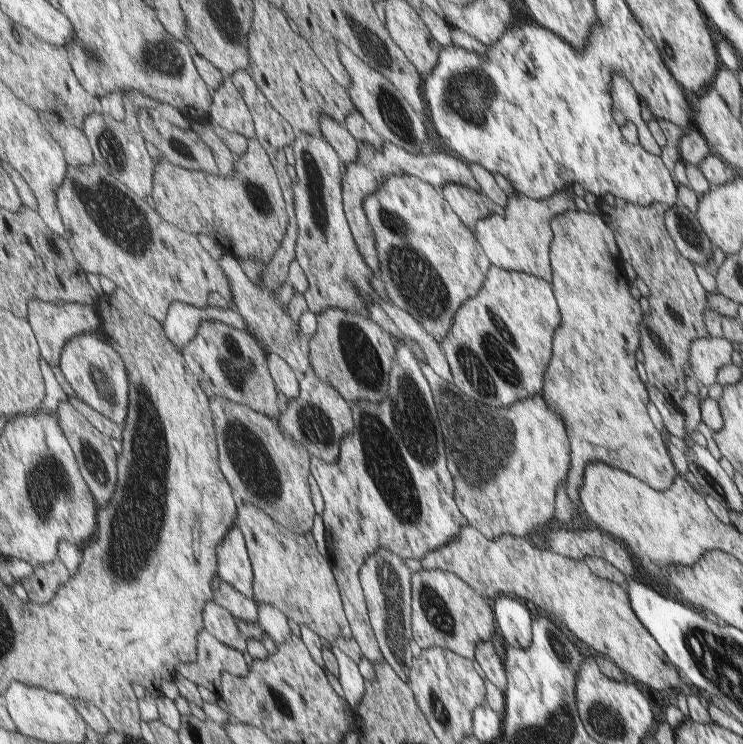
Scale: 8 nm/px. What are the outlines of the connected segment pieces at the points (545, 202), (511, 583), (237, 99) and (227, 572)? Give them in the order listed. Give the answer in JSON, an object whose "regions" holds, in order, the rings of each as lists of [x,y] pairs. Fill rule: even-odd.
{"regions":[[[[572,187],[541,200],[529,198],[521,193],[507,196],[507,203],[501,214],[494,213],[476,222],[477,242],[481,244],[482,250],[496,267],[508,271],[521,271],[551,284],[553,282],[550,254],[553,241],[552,222],[569,209],[577,209],[574,198]]],[[[468,525],[461,530],[459,537],[440,549],[430,551],[419,561],[422,569],[456,574],[489,598],[518,596],[533,602],[592,650],[601,652],[624,673],[654,691],[666,688],[679,691],[680,684],[683,684],[677,667],[630,608],[626,590],[594,576],[582,559],[570,559],[551,550],[541,551],[524,537],[506,534],[498,539],[486,539],[480,531]]],[[[226,76],[218,90],[213,90],[212,117],[224,128],[238,132],[248,140],[255,138],[254,116],[240,88]]],[[[236,526],[230,532],[230,538],[218,550],[218,575],[225,583],[240,590],[244,595],[254,599],[254,568],[252,556],[249,554],[245,532]]]]}

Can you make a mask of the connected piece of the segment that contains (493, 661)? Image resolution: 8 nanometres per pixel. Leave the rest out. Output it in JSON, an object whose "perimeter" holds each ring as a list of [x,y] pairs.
{"perimeter":[[[482,642],[477,647],[477,658],[475,659],[486,673],[486,679],[502,692],[508,688],[505,661],[506,654],[498,650],[498,642]]]}

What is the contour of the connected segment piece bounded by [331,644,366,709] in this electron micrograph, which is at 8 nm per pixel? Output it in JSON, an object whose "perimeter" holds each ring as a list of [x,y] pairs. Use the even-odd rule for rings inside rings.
{"perimeter":[[[333,644],[331,652],[334,654],[339,667],[337,678],[338,681],[340,681],[340,685],[342,685],[344,698],[346,698],[346,701],[350,704],[352,709],[356,709],[366,691],[364,685],[365,680],[357,664],[340,650],[336,644]]]}

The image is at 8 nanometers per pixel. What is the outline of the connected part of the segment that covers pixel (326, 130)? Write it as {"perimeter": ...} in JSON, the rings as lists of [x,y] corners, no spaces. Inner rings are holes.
{"perimeter":[[[322,115],[319,120],[322,137],[334,148],[342,164],[347,166],[358,159],[358,143],[348,132],[344,124]]]}

